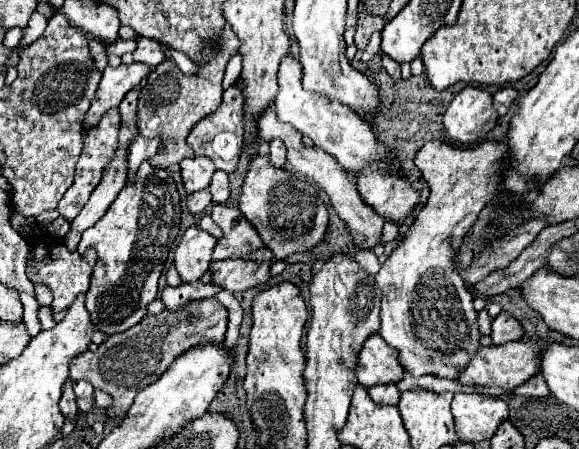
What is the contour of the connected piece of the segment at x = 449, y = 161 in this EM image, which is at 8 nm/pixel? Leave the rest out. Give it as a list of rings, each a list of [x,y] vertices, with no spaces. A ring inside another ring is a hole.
[[[428,141],[418,153],[416,153],[416,159],[414,159],[416,167],[422,171],[428,187],[430,187],[430,197],[426,201],[426,205],[420,209],[418,217],[412,221],[408,233],[404,235],[404,239],[400,241],[400,245],[392,251],[392,255],[382,263],[382,269],[376,273],[376,287],[382,291],[382,311],[380,311],[380,319],[382,319],[382,327],[380,327],[380,335],[382,339],[394,347],[398,351],[398,359],[402,363],[404,369],[408,369],[414,377],[418,375],[424,375],[424,373],[432,373],[436,377],[448,377],[448,379],[456,379],[460,373],[462,373],[462,367],[466,367],[466,363],[470,361],[470,355],[480,347],[480,331],[478,331],[478,323],[476,323],[476,311],[472,307],[472,295],[462,279],[462,269],[460,265],[456,263],[456,245],[454,245],[454,237],[456,235],[468,235],[468,231],[472,229],[472,225],[476,223],[478,219],[478,213],[490,203],[494,201],[494,197],[498,195],[500,191],[500,171],[502,167],[506,167],[506,143],[492,143],[492,141],[484,141],[482,145],[474,147],[474,149],[458,149],[458,147],[450,147],[442,141]]]

